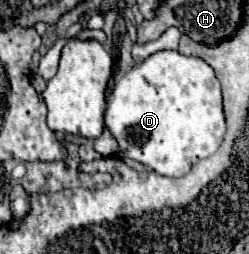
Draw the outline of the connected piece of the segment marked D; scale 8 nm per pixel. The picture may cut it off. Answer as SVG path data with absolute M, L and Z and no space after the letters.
M158 51L118 79L108 97L104 125L118 141L118 151L152 171L180 177L222 143L226 121L222 91L212 67L178 51Z

